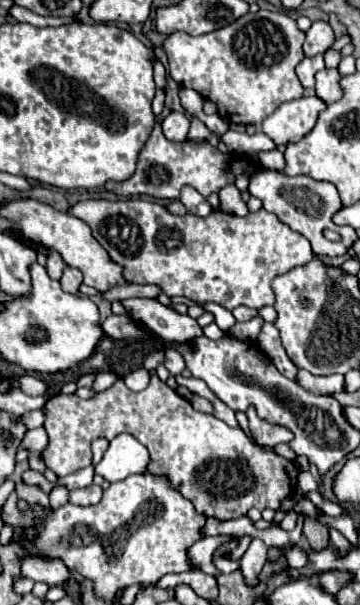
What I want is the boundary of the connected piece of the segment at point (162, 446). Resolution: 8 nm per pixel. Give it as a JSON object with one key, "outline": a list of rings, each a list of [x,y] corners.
{"outline":[[[153,375],[149,387],[139,393],[127,389],[123,379],[119,379],[113,387],[97,393],[93,399],[87,401],[79,399],[77,395],[55,395],[43,405],[43,413],[43,425],[49,433],[49,451],[55,449],[55,455],[43,455],[43,459],[45,465],[57,473],[57,477],[67,477],[91,465],[91,441],[99,437],[111,441],[119,433],[129,433],[149,451],[147,473],[157,477],[169,477],[171,485],[175,485],[175,489],[179,489],[179,493],[183,493],[183,497],[187,497],[195,505],[195,511],[203,513],[205,517],[217,517],[221,521],[227,521],[245,517],[253,507],[259,511],[267,507],[277,509],[281,499],[289,497],[295,489],[295,477],[299,469],[295,469],[293,461],[283,459],[277,453],[267,453],[263,447],[251,443],[243,429],[233,429],[215,415],[195,411],[191,403],[181,399],[173,389],[159,381],[157,375]]]}

